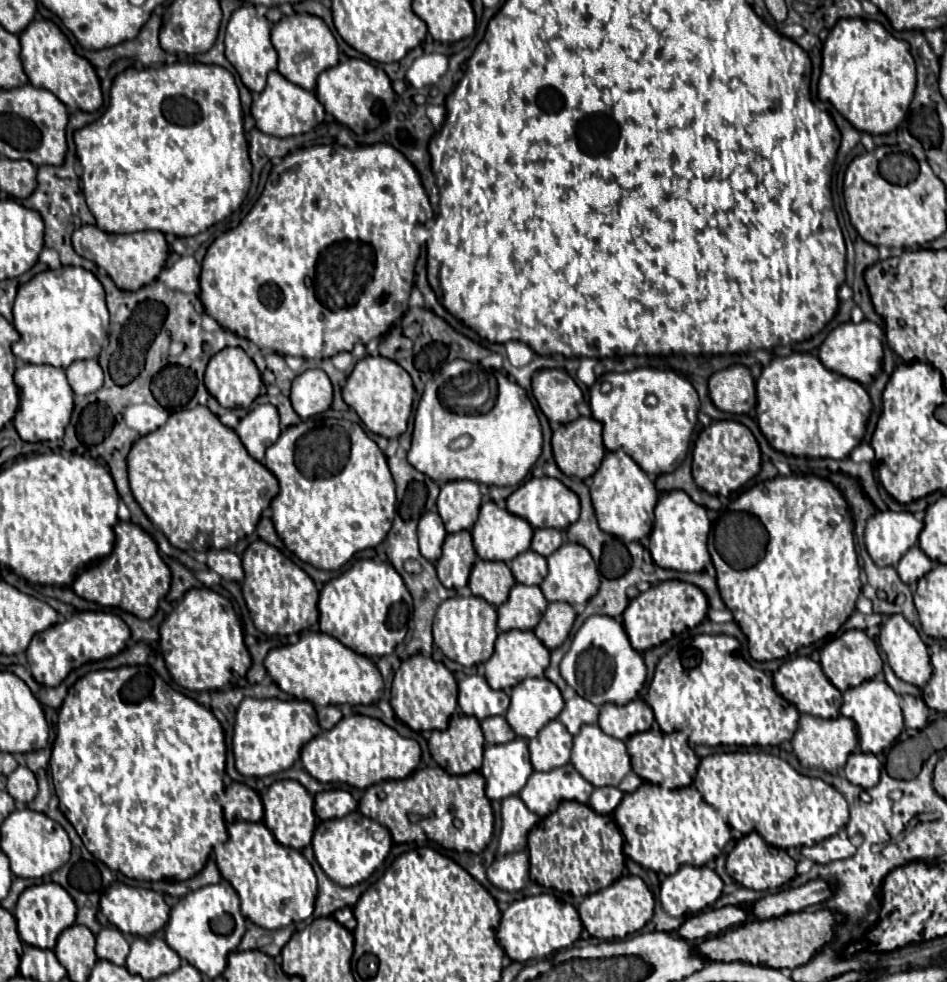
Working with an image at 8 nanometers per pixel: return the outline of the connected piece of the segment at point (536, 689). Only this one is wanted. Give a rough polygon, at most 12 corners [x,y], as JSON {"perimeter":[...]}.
{"perimeter":[[549,679],[513,687],[505,719],[533,739],[561,713],[563,697]]}

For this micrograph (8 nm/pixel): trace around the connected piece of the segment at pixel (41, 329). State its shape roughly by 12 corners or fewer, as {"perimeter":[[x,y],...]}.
{"perimeter":[[83,267],[18,288],[13,355],[67,369],[97,359],[109,313]]}

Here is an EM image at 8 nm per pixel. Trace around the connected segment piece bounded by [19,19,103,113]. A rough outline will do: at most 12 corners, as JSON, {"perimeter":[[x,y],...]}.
{"perimeter":[[47,19],[19,35],[23,71],[75,111],[103,95],[93,65]]}

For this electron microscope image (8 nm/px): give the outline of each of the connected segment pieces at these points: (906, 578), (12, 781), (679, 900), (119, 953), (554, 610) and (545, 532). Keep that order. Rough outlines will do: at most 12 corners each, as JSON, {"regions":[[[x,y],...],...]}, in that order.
{"regions":[[[911,547],[897,563],[901,581],[913,587],[931,571],[931,559]],[[21,765],[7,777],[7,791],[19,803],[37,795],[37,779]],[[685,865],[661,883],[671,917],[713,905],[723,881],[713,869]],[[101,929],[97,957],[125,965],[129,941],[119,929]],[[549,603],[533,629],[551,651],[569,635],[575,611],[569,603]],[[535,529],[531,549],[549,557],[563,545],[557,529]]]}

